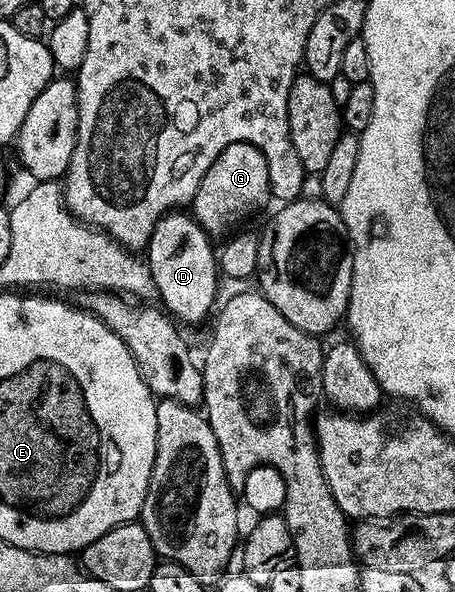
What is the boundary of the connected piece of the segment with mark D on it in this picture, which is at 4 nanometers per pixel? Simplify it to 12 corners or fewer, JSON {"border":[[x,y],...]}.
{"border":[[188,212],[154,224],[146,261],[163,309],[217,305],[213,239]]}

